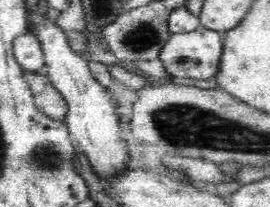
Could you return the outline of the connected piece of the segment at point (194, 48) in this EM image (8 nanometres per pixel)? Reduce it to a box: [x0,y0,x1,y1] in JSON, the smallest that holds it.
[159,25,224,80]

